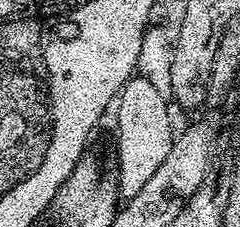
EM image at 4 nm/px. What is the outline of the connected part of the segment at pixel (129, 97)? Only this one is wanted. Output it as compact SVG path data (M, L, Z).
M133 77L124 84L115 104L116 111L116 163L120 166L118 195L127 201L134 197L166 161L174 138L172 119L168 116L169 100L163 92L143 77Z

